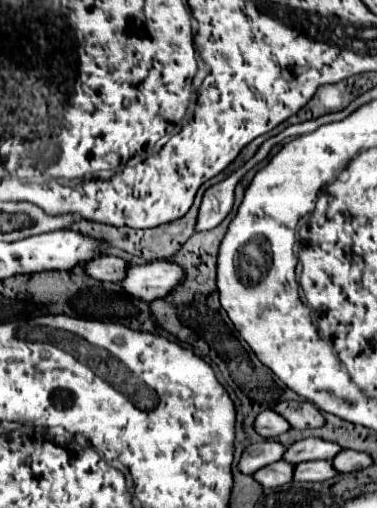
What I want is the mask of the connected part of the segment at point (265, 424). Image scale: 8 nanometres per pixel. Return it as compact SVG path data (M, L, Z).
M263 410L255 420L255 430L263 438L277 438L283 432L289 432L291 424L281 414L277 414L275 410Z

